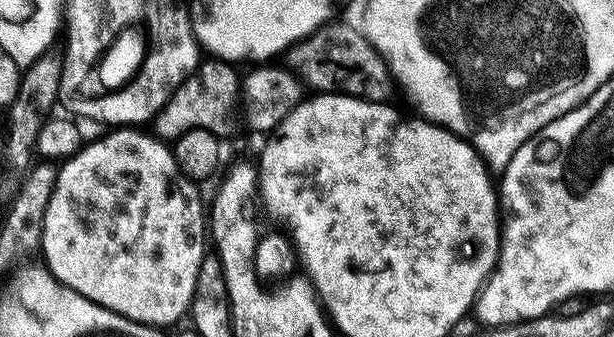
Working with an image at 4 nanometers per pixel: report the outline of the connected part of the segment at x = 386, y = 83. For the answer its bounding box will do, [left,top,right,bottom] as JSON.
[287,19,394,102]

